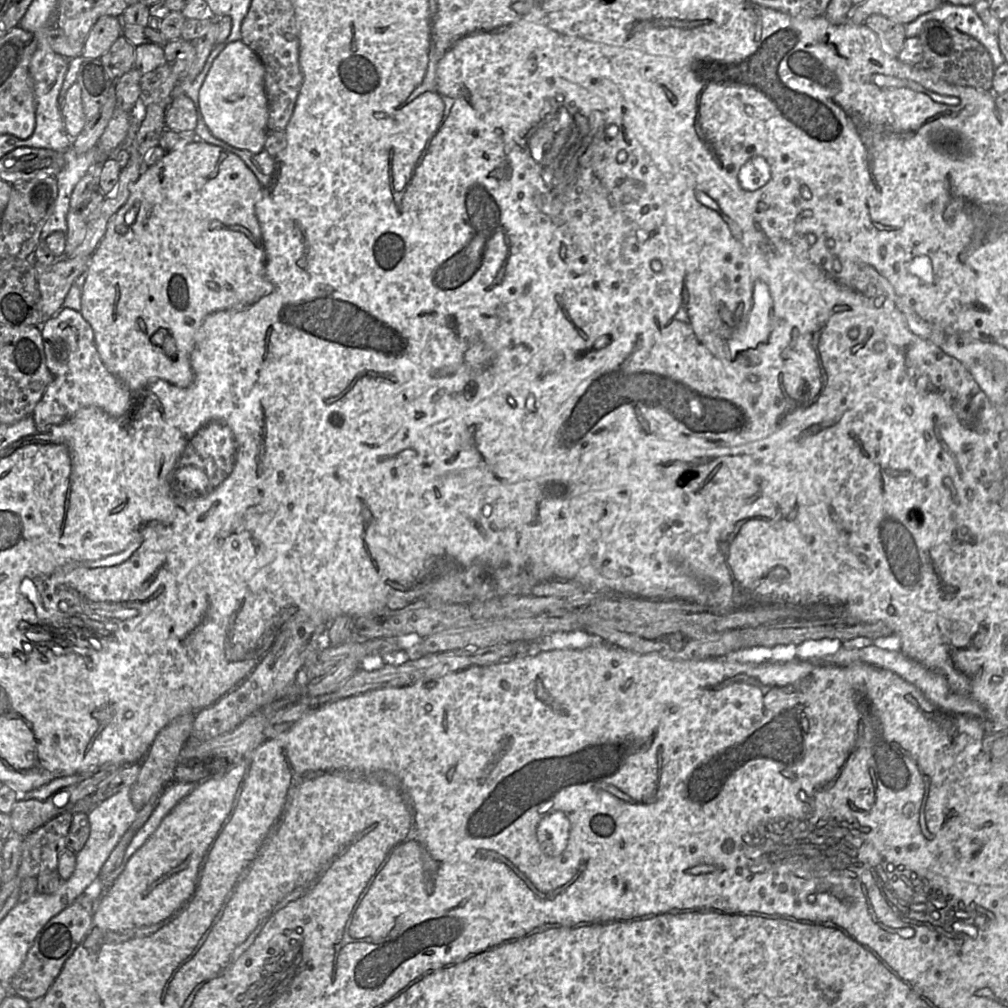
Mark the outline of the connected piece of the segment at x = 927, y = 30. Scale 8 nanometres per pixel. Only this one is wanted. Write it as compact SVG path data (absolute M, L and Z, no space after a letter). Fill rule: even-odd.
M938 20L925 22L918 37L923 46L923 58L919 64L922 69L952 85L992 91L995 71L992 57L978 40Z

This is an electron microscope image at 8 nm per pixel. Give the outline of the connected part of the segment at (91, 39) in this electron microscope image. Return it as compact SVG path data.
M114 16L99 17L86 38L81 56L85 59L100 58L122 35L122 30L121 18Z

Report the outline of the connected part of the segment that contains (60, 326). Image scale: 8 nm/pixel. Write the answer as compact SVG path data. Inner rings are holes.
M62 308L42 329L50 382L32 416L39 433L48 432L84 408L94 407L120 419L131 409L132 394L104 365L98 353L91 325L79 311Z

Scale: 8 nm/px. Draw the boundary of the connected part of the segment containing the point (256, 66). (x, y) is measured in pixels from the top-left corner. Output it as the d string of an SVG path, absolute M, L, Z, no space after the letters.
M243 41L228 44L213 61L199 91L199 107L211 134L232 147L259 153L264 150L268 123L265 69Z

